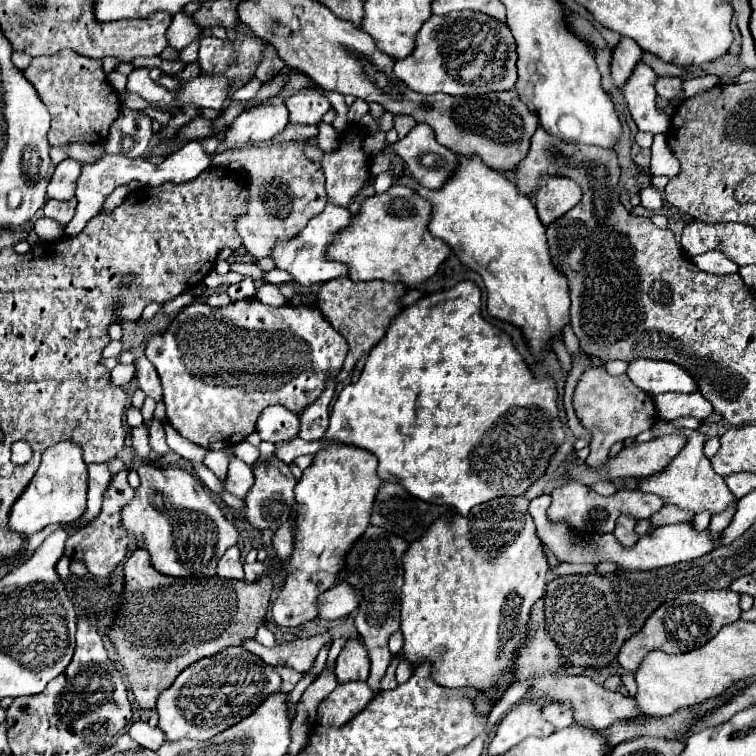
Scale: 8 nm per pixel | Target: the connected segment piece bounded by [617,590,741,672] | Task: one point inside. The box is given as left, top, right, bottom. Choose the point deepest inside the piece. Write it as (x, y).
(678, 626)

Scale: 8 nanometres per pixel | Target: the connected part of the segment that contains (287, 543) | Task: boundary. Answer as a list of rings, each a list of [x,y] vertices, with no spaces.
[[[287,520],[283,526],[279,526],[273,532],[273,548],[281,560],[287,560],[293,550],[293,534],[291,534],[291,520]]]

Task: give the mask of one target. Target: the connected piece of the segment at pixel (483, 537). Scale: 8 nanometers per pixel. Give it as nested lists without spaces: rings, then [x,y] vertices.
[[[503,496],[503,498],[495,498],[493,502],[475,506],[471,510],[469,516],[459,516],[453,514],[453,522],[435,522],[429,528],[429,534],[425,534],[425,538],[413,542],[409,546],[409,550],[405,552],[403,558],[403,566],[405,566],[405,584],[401,590],[401,632],[405,636],[405,644],[403,644],[403,652],[401,656],[411,664],[411,668],[417,668],[423,662],[429,662],[431,666],[431,678],[445,688],[475,688],[481,692],[481,696],[477,696],[473,700],[473,706],[479,710],[479,716],[487,716],[493,706],[501,700],[503,696],[503,688],[507,688],[515,676],[513,676],[513,658],[517,654],[517,650],[523,646],[521,642],[525,642],[525,634],[527,634],[527,626],[529,626],[529,618],[531,618],[531,610],[535,606],[535,602],[545,594],[545,586],[549,582],[547,572],[549,572],[549,564],[541,546],[541,540],[535,534],[535,522],[529,518],[527,512],[527,504],[529,500],[525,500],[523,496],[511,498],[511,496]]]

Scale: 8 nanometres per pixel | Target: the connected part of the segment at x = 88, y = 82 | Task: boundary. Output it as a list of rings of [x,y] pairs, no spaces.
[[[65,48],[51,56],[33,58],[31,64],[23,70],[23,76],[33,84],[41,102],[51,114],[49,144],[61,146],[71,142],[87,144],[105,144],[111,124],[121,112],[121,102],[117,92],[105,78],[101,60],[85,58]]]

